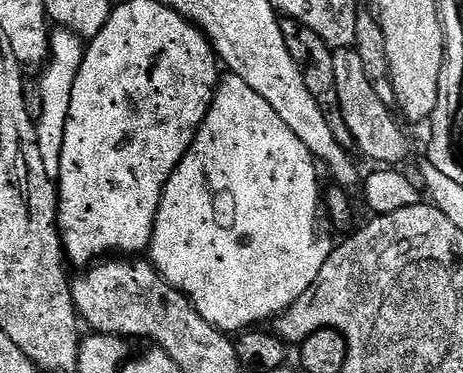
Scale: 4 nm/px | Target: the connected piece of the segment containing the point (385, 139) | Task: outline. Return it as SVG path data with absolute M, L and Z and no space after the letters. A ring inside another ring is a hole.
M356 48L332 50L335 67L335 86L339 95L339 107L342 111L343 123L350 138L361 148L365 157L378 161L381 167L397 167L408 162L409 145L405 142L405 133L393 122L389 114L390 106L375 95L375 87L371 79L367 79L367 71L363 71L363 59L359 59Z

